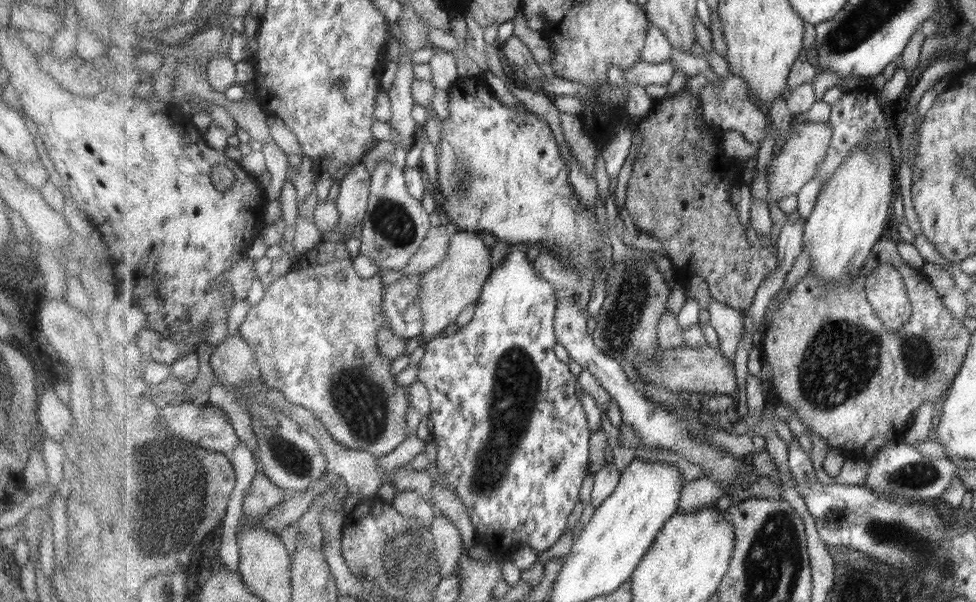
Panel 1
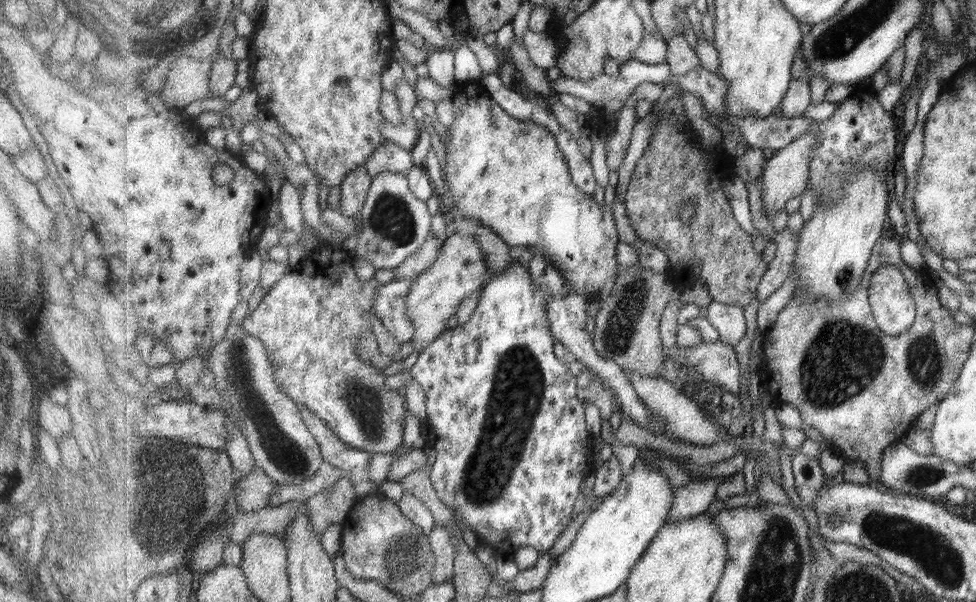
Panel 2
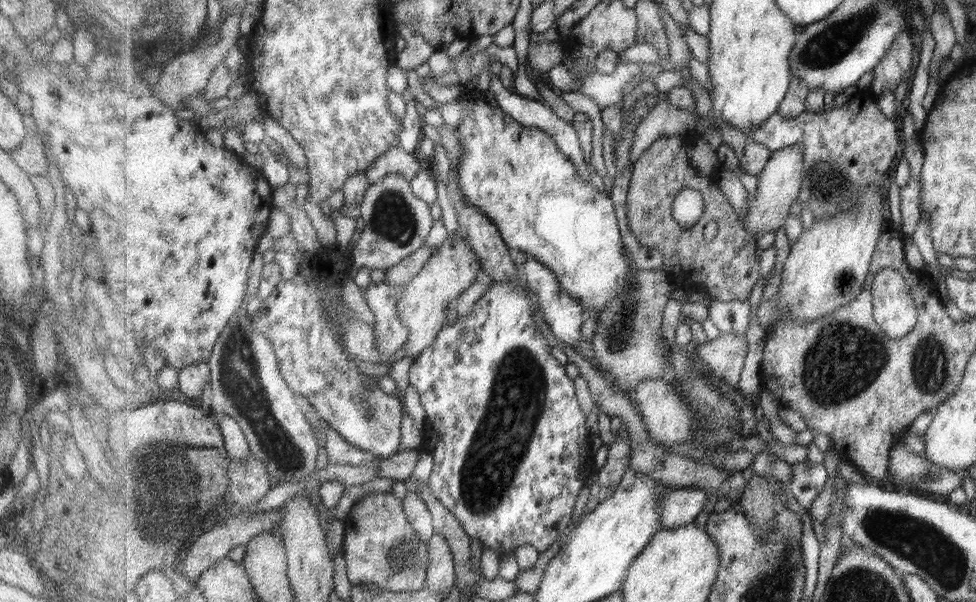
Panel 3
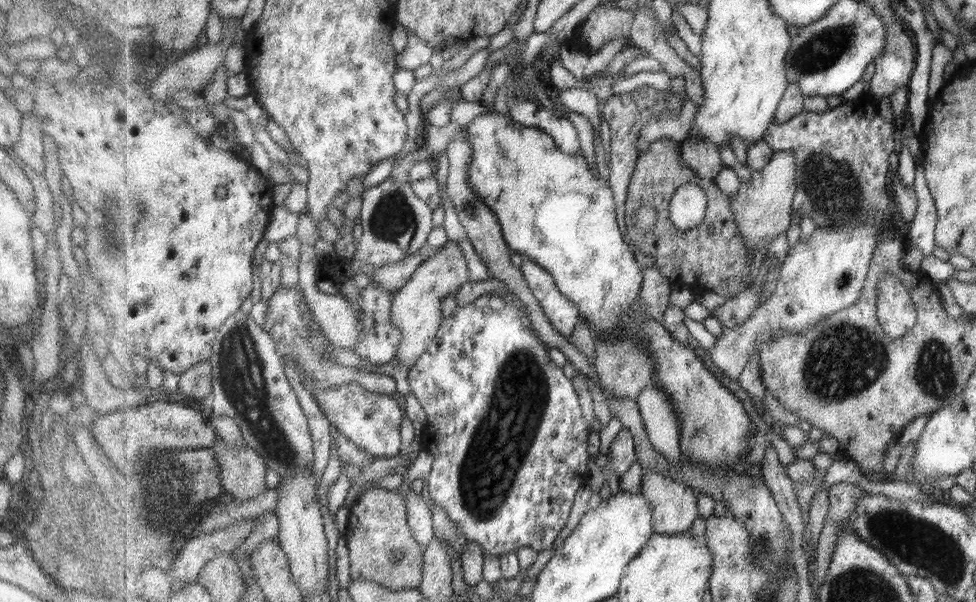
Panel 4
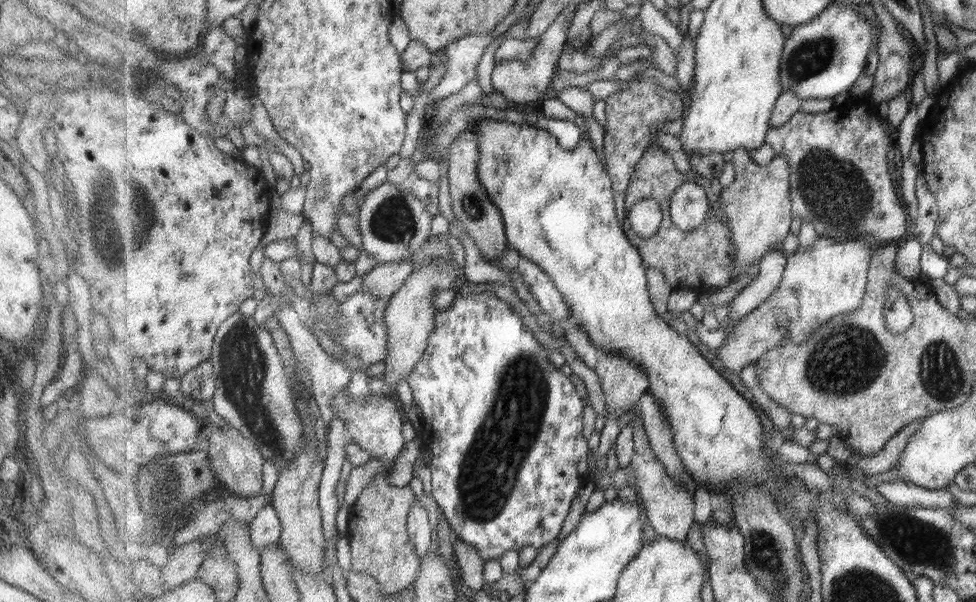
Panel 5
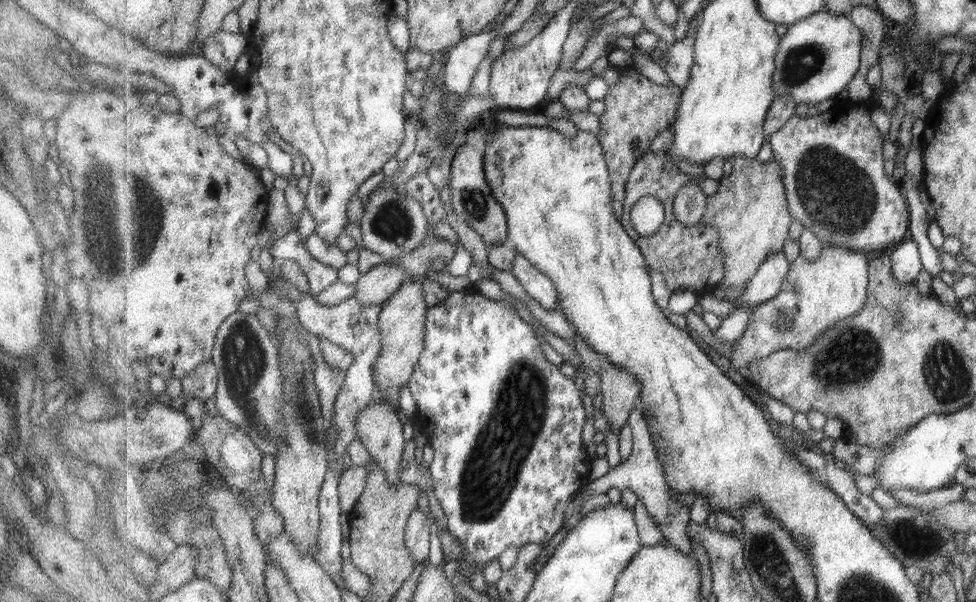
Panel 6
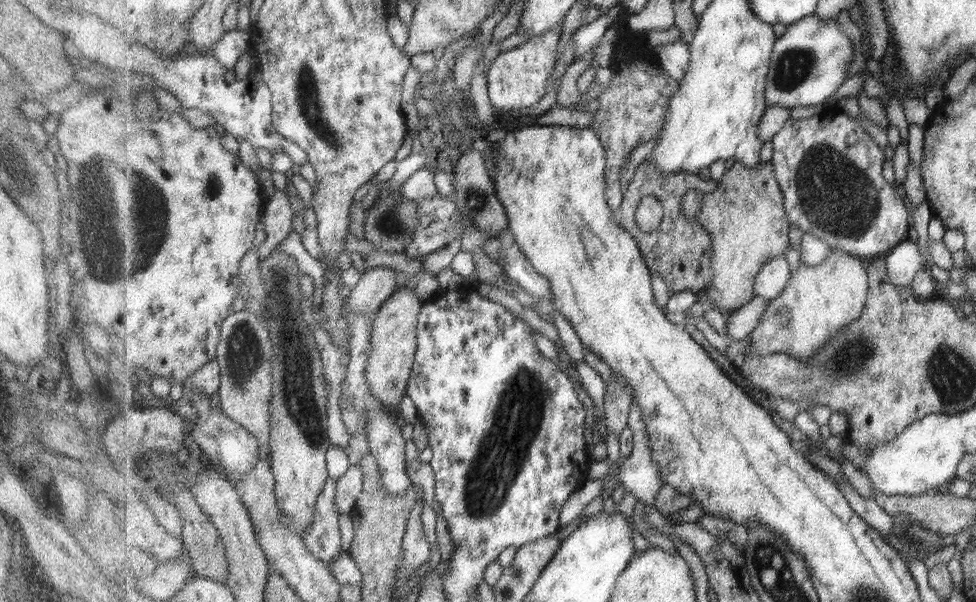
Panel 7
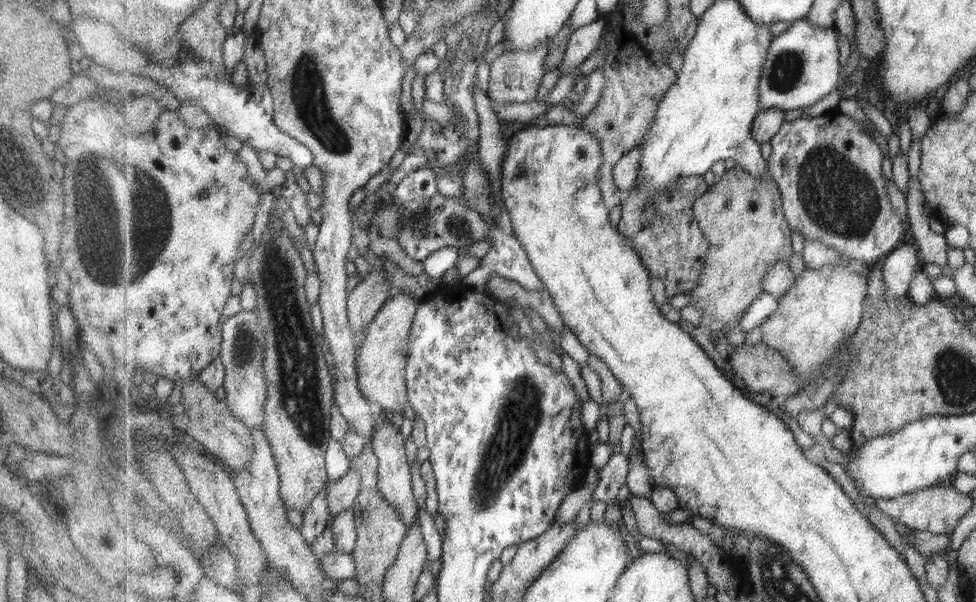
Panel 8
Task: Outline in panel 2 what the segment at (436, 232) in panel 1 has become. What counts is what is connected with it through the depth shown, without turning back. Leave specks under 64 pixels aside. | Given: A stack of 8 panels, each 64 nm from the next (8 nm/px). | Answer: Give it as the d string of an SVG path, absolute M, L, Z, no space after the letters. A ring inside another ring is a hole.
M432 235L412 254L401 266L393 269L395 272L394 280L402 281L416 279L423 274L428 268L438 261L440 252L442 251L445 240L435 238Z

